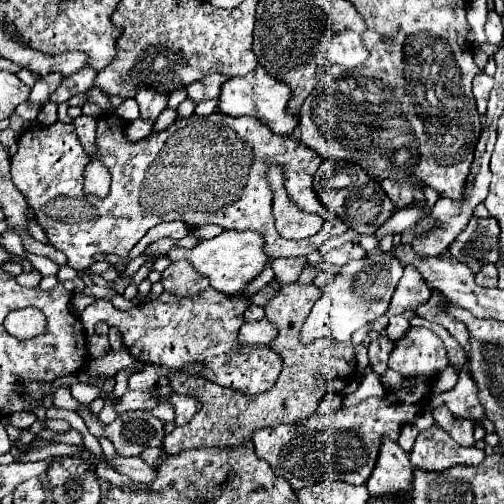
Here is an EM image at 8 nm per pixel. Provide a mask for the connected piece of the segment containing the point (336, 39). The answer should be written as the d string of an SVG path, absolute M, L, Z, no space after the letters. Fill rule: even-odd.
M343 31L333 35L333 39L329 39L329 61L335 65L341 65L345 69L353 69L361 63L367 61L369 51L365 47L365 43L361 41L361 37L357 33L351 31Z

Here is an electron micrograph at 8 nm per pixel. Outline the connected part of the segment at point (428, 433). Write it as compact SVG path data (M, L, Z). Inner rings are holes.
M433 425L417 435L417 441L409 453L409 461L425 471L445 471L453 465L479 465L485 459L485 451L477 447L461 447L451 435Z

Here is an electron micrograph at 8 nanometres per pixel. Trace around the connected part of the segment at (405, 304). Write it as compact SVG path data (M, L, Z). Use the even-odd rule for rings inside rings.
M413 266L405 267L405 273L395 289L393 295L393 305L399 305L399 311L405 311L413 305L425 303L431 295L431 289L425 285L425 279ZM413 295L417 297L417 301L413 301Z

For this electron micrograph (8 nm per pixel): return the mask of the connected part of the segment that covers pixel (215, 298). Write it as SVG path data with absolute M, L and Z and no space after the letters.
M205 289L197 299L175 299L175 295L161 295L155 301L137 305L129 311L119 311L107 299L97 299L79 315L87 337L95 333L95 325L105 321L121 329L127 351L143 361L161 367L183 367L187 363L203 361L207 365L205 379L233 387L237 391L257 395L273 387L281 371L281 357L265 345L243 347L237 343L237 333L243 323L243 311L249 307L251 297L247 293L225 295L213 289Z

